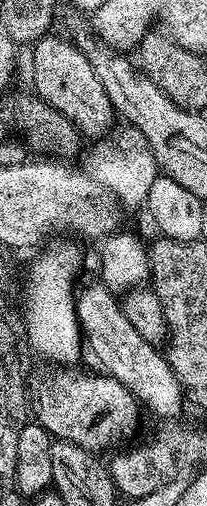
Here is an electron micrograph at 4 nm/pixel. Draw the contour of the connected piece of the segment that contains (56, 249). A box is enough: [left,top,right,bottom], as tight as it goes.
[23,241,85,364]

